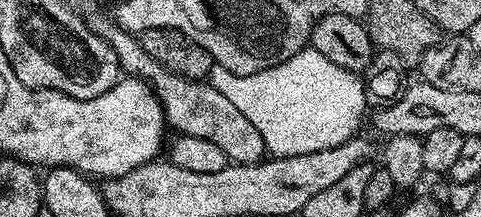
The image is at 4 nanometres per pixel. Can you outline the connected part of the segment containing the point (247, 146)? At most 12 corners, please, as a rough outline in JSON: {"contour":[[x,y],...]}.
{"contour":[[110,16],[90,18],[124,74],[155,90],[176,134],[236,165],[268,156],[261,131],[210,83],[162,69]]}

